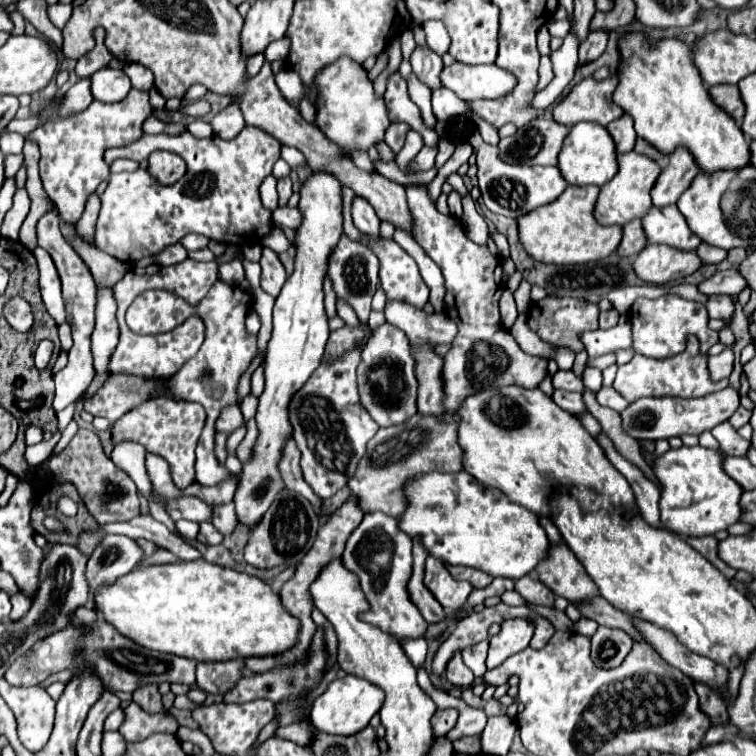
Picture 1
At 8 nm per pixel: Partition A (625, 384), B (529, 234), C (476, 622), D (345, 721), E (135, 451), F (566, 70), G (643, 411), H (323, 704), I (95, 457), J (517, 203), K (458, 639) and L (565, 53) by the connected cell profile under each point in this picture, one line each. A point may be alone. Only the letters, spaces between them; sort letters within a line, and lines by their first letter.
A
B
C K
D H
E
F L
G
I
J

